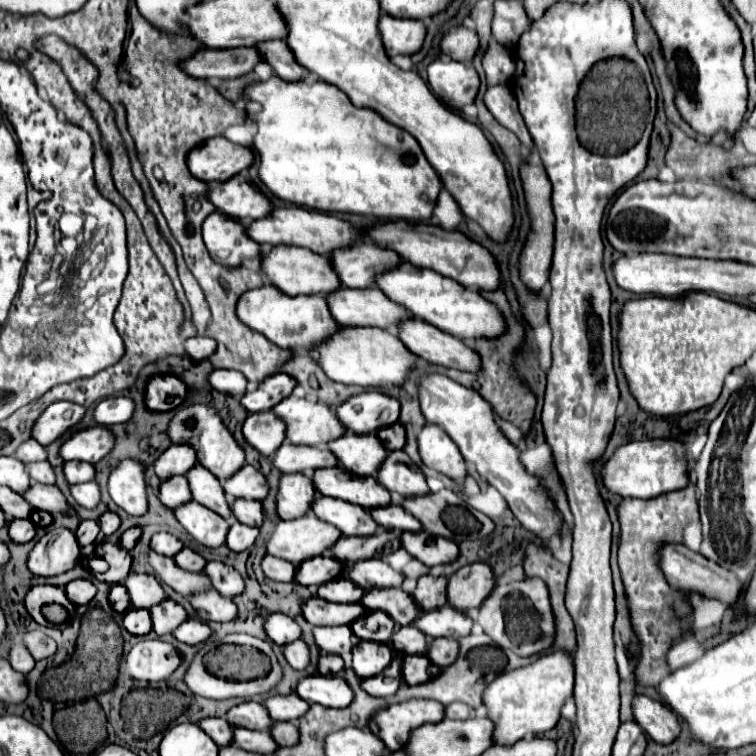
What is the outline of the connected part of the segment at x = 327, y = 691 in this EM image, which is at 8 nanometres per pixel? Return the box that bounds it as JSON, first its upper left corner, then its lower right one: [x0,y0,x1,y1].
[296,675,352,707]

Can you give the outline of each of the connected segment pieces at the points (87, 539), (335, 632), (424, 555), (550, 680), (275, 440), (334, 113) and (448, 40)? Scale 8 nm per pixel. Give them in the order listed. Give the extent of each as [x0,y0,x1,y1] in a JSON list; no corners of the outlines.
[[76,521,100,547],[312,625,352,663],[400,531,458,567],[482,651,574,745],[242,411,284,457],[244,75,442,221],[440,25,478,65]]

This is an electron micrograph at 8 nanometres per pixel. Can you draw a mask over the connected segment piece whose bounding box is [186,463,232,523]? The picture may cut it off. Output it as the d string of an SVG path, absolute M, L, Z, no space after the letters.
M196 463L188 473L186 473L188 485L190 485L190 493L192 499L208 509L212 509L214 513L222 515L224 519L228 519L228 523L232 521L232 511L226 503L224 497L224 489L220 487L220 481L216 479L216 475L212 475L204 465Z

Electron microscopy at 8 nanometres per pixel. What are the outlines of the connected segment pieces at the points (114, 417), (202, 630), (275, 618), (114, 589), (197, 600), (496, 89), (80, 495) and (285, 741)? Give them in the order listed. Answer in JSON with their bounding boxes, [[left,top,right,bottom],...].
[[94,397,134,425],[172,619,210,645],[264,613,300,645],[108,583,130,613],[188,589,236,621],[484,85,534,153],[70,481,100,509],[270,721,296,747]]

